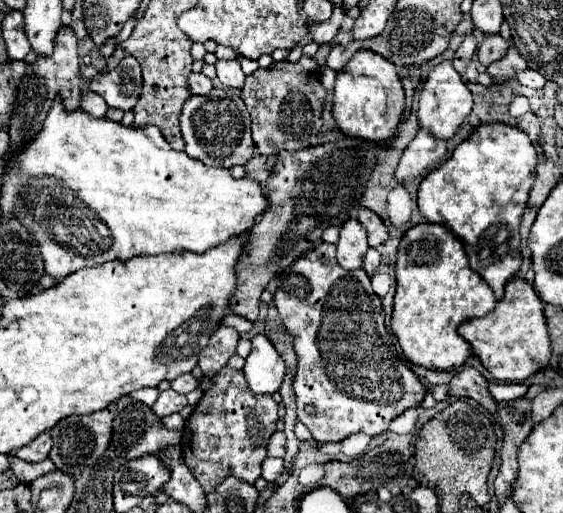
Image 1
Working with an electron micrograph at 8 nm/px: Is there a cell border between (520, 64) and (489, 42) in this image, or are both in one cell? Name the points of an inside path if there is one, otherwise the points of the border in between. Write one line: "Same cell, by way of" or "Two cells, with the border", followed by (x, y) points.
Two cells, with the border (487, 68), (492, 63), (496, 63), (497, 60), (502, 60), (506, 56), (506, 53), (508, 52), (508, 49), (511, 47), (511, 45)

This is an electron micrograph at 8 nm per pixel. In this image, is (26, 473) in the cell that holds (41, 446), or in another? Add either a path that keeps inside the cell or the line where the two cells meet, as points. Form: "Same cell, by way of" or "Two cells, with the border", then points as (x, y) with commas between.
Two cells, with the border (15, 454), (16, 457), (18, 457), (18, 459), (22, 459), (22, 461), (27, 461), (30, 463), (40, 463), (49, 457)

